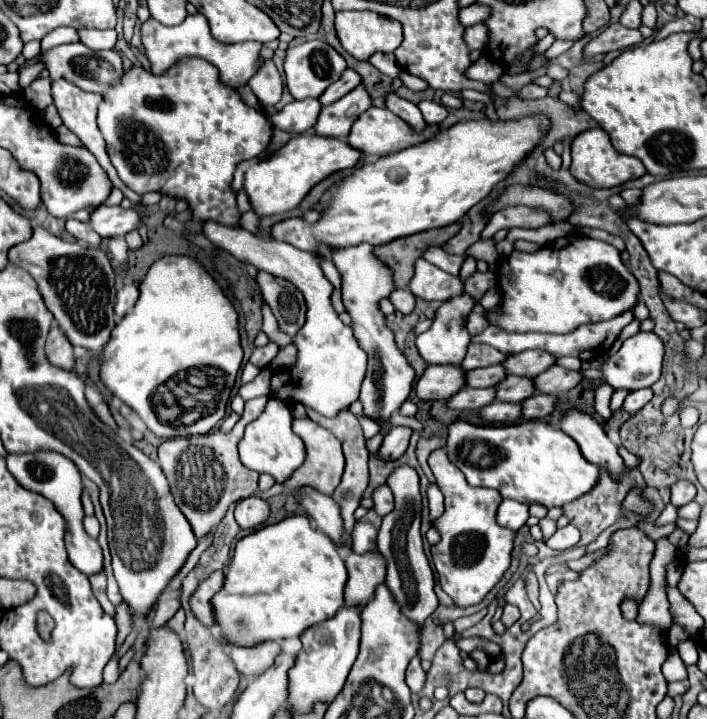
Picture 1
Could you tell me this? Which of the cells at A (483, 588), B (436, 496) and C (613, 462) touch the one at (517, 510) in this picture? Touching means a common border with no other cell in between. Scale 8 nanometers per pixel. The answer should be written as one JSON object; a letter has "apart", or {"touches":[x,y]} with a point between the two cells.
{"A":{"touches":[497,520]},"B":"apart","C":"apart"}

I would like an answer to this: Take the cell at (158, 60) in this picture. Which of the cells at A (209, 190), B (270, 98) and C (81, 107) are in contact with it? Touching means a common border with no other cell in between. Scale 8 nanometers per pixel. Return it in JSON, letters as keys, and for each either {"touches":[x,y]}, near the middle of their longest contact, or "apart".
{"A":{"touches":[197,57]},"B":{"touches":[254,73]},"C":"apart"}

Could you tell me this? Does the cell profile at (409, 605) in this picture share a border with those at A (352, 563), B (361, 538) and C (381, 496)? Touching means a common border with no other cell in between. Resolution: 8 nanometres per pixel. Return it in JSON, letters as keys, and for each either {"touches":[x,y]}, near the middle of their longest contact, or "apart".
{"A":{"touches":[385,561]},"B":{"touches":[376,539]},"C":{"touches":[393,499]}}

